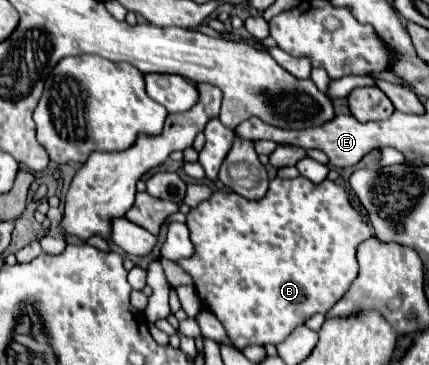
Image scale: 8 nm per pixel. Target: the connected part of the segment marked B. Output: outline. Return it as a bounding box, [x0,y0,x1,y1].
[178,177,372,349]

